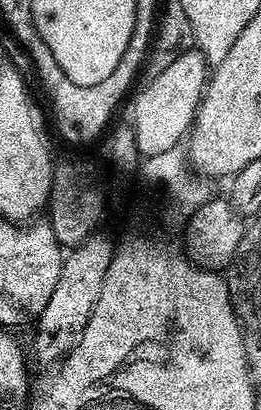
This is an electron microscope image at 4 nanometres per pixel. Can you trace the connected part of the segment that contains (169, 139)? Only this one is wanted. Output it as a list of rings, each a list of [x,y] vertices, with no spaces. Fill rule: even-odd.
[[[185,50],[178,58],[174,58],[174,62],[170,62],[170,66],[166,66],[166,70],[162,70],[162,74],[151,77],[147,81],[149,84],[136,97],[131,97],[130,126],[134,130],[134,142],[141,157],[162,154],[177,147],[187,137],[209,79],[210,64],[204,53],[199,50]]]

